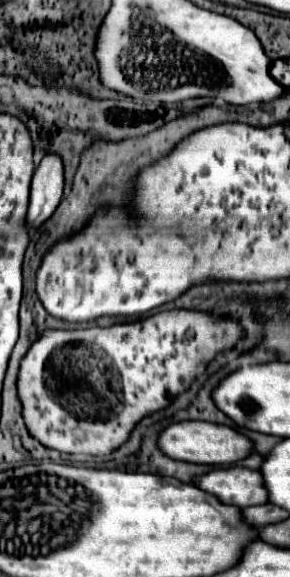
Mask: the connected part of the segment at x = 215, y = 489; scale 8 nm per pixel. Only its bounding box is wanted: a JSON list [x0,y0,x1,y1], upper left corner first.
[192,466,266,508]

